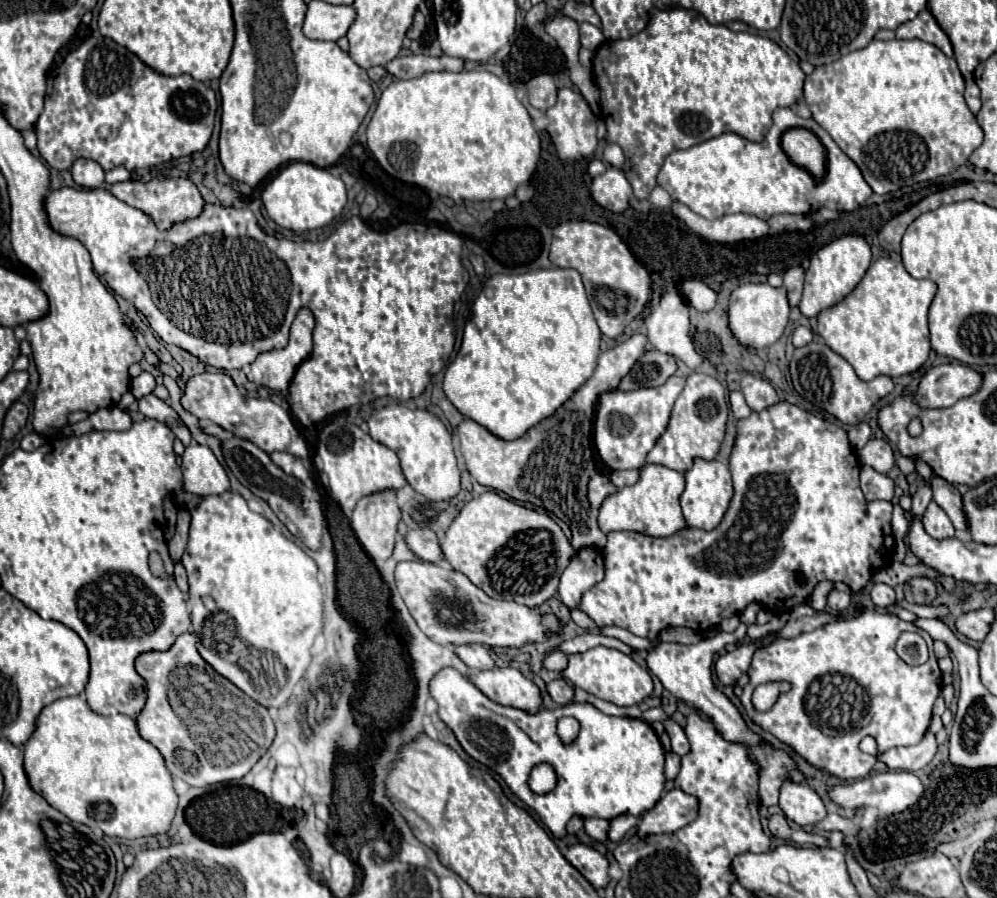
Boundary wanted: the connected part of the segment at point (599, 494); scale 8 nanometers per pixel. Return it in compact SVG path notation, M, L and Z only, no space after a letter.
M605 475L591 477L591 481L587 485L587 499L591 501L591 509L597 509L603 503L603 499L615 491L617 491L617 487L613 487Z

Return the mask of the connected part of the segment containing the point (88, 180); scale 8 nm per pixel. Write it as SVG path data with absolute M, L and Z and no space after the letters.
M77 159L71 167L71 175L77 185L87 187L87 189L105 185L105 171L101 169L99 163L95 163L91 159Z

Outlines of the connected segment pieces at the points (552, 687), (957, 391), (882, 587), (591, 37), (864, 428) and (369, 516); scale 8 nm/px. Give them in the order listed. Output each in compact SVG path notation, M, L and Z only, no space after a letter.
M555 679L555 681L547 683L547 689L549 689L551 699L553 699L555 703L559 703L559 705L567 705L567 703L571 703L573 697L575 697L573 687L571 687L565 679Z
M961 363L931 367L919 381L915 403L921 409L945 409L963 397L973 395L981 385L981 373Z
M875 583L871 589L871 601L879 607L879 609L887 609L895 603L895 591L893 587L885 585L885 583Z
M581 23L581 45L585 49L595 51L603 41L605 41L605 37L603 37L599 27L595 27L591 23Z
M857 423L857 425L849 431L849 441L851 441L851 445L853 445L857 451L869 441L869 437L871 437L871 429L869 429L867 423Z
M383 489L359 499L350 524L357 539L373 559L389 559L399 521L401 511L395 489Z

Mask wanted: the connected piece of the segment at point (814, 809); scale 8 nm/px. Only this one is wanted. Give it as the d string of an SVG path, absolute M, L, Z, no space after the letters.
M783 781L779 789L779 807L797 825L815 825L827 815L821 797L805 781Z

